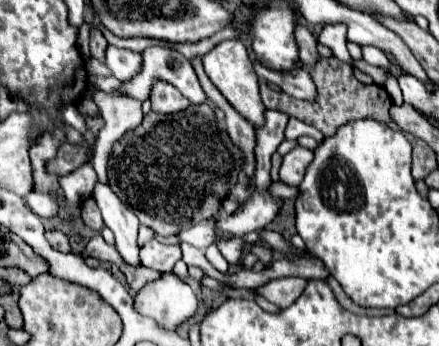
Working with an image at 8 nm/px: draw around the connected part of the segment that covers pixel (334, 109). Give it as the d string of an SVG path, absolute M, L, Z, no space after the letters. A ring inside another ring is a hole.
M336 56L320 58L318 64L310 70L310 76L314 76L314 82L316 82L316 88L318 88L318 100L314 104L290 98L284 92L274 92L266 86L266 82L262 82L262 88L260 88L262 92L260 94L262 94L264 106L286 112L288 116L294 116L294 118L318 128L324 136L332 136L338 126L342 126L350 120L366 118L366 116L372 116L378 122L384 122L384 124L392 126L394 130L400 130L400 126L394 124L394 120L388 114L388 108L392 106L392 100L390 100L388 92L378 84L362 84L360 80L356 80L354 74L352 74L350 64L338 60Z

